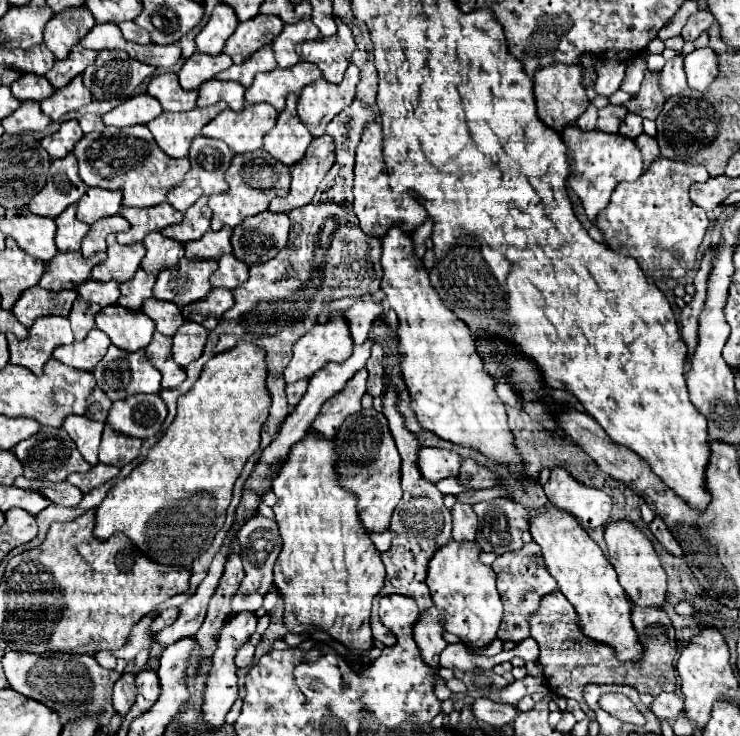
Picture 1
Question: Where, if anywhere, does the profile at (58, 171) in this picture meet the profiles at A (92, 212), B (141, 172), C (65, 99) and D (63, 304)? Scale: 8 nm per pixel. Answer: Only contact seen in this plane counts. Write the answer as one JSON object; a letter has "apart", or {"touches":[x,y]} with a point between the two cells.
{"A":{"touches":[82,196]},"B":{"touches":[78,169]},"C":"apart","D":"apart"}

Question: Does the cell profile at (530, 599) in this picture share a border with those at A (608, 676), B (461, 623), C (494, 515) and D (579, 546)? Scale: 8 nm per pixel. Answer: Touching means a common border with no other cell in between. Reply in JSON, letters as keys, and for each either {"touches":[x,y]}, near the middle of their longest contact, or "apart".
{"A":{"touches":[537,610]},"B":{"touches":[500,599]},"C":{"touches":[515,550]},"D":{"touches":[545,565]}}

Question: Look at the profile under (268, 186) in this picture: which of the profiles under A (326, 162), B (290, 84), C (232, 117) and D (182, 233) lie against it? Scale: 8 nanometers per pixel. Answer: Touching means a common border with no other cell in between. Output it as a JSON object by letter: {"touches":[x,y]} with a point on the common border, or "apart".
{"A":{"touches":[288,190]},"B":"apart","C":{"touches":[247,151]},"D":{"touches":[210,211]}}

